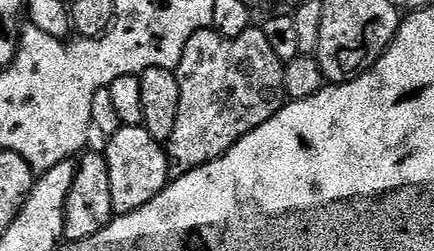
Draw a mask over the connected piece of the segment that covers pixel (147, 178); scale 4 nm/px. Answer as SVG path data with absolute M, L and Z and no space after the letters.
M144 125L121 126L115 135L107 139L108 150L103 151L110 172L110 194L112 208L117 215L129 214L146 204L167 189L170 181L168 162L170 154L167 149Z

